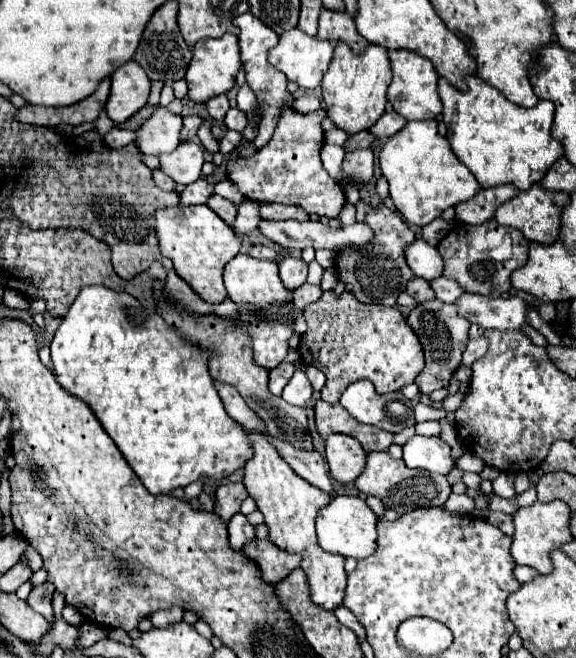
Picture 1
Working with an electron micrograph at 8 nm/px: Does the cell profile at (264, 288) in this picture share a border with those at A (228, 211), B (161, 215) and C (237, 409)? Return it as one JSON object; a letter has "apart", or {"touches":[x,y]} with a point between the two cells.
{"A":"apart","B":{"touches":[222,275]},"C":"apart"}

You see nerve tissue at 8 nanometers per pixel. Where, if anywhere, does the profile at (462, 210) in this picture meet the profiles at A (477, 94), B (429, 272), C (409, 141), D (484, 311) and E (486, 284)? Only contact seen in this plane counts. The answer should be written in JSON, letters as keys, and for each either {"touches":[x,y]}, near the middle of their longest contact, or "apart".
{"A":{"touches":[501,184]},"B":"apart","C":{"touches":[468,198]},"D":"apart","E":{"touches":[475,224]}}

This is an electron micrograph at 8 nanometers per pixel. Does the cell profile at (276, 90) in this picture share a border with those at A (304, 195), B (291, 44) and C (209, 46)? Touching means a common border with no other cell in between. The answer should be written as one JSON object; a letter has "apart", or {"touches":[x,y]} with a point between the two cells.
{"A":{"touches":[275,126]},"B":{"touches":[273,64]},"C":{"touches":[239,49]}}

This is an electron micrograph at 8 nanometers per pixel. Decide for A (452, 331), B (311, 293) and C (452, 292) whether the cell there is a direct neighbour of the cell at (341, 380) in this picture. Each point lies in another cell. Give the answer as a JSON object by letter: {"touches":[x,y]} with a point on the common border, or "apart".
{"A":{"touches":[420,344]},"B":{"touches":[313,302]},"C":"apart"}

